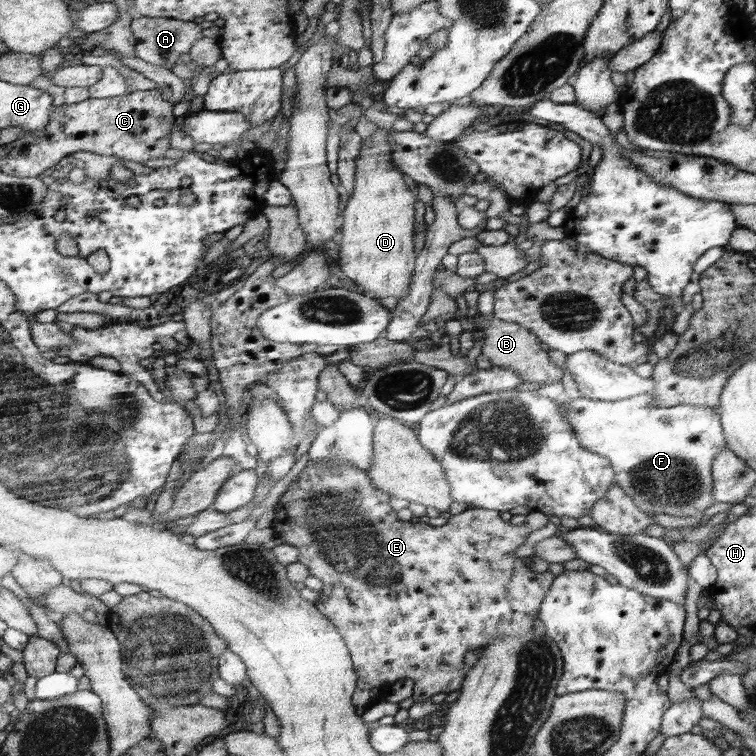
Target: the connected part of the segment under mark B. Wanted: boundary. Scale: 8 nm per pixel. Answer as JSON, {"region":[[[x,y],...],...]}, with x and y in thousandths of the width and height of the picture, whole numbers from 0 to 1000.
{"region":[[[635,415],[631,434],[638,438],[640,450],[636,468],[652,484],[685,491],[694,505],[721,505],[714,507],[716,511],[742,505],[746,487],[741,488],[730,480],[725,466],[717,462],[713,447],[698,435],[694,435],[689,429],[668,425],[653,417],[643,421],[643,417]]]}

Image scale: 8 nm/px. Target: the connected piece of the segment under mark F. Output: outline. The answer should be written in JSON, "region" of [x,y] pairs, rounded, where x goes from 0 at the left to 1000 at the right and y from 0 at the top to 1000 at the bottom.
{"region":[[[854,520],[816,530],[787,530],[775,525],[745,525],[742,529],[743,533],[738,533],[739,545],[757,561],[769,587],[794,603],[804,604],[813,619],[816,642],[837,659],[849,677],[926,684],[947,663],[947,656],[943,656],[943,612],[962,593],[950,542],[934,536],[872,538],[864,536]]]}

